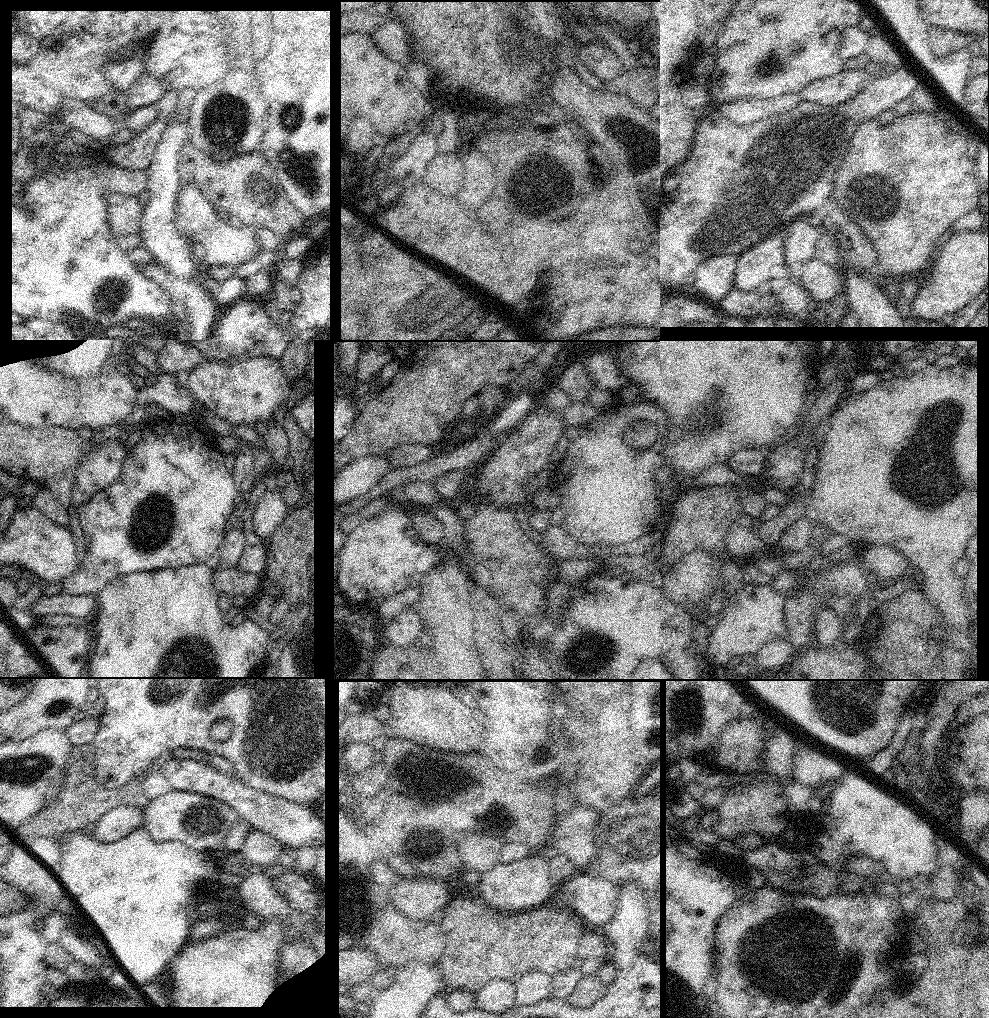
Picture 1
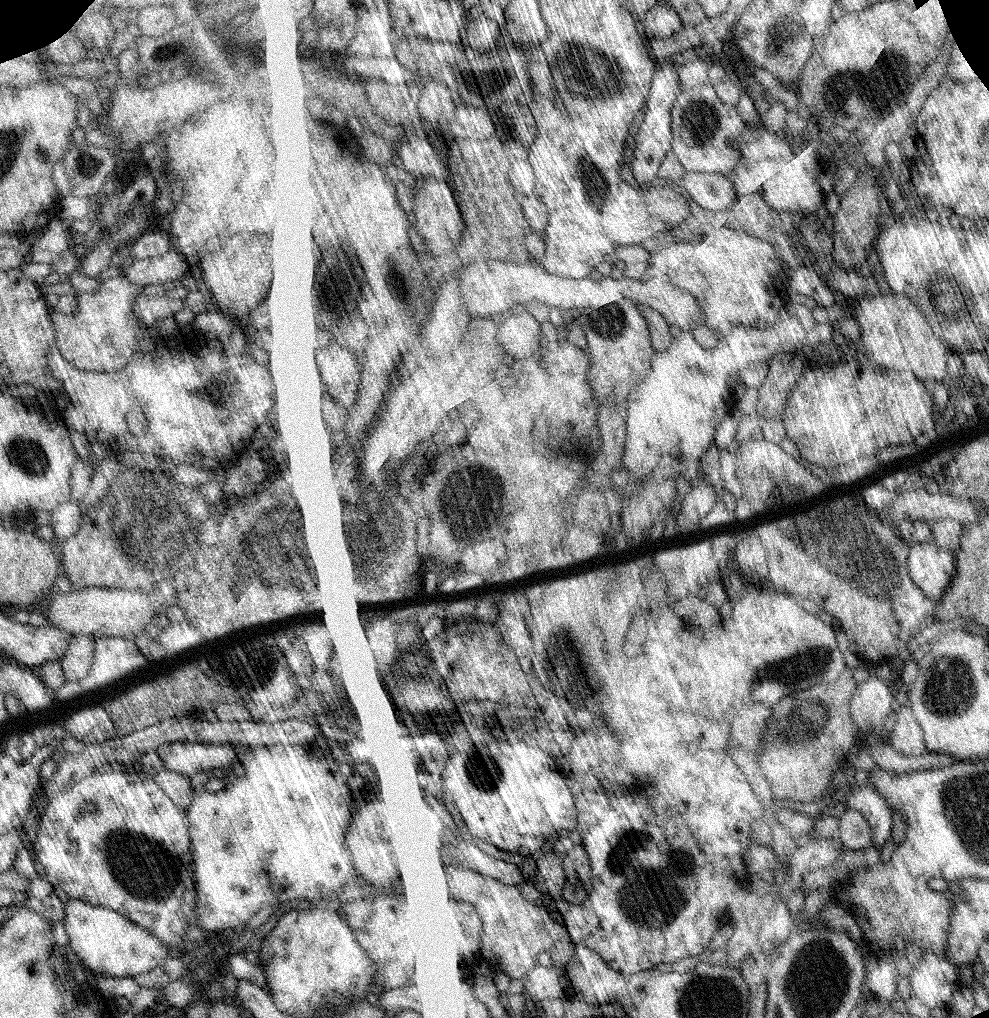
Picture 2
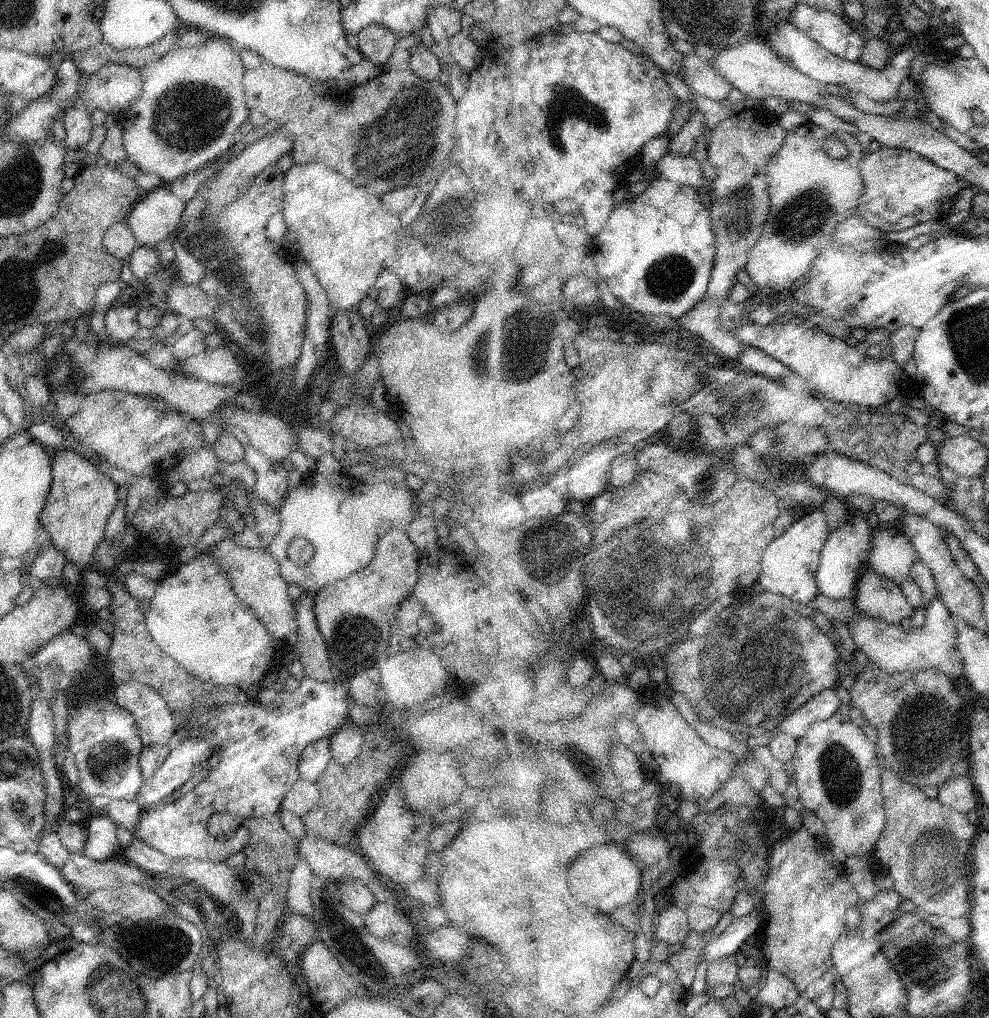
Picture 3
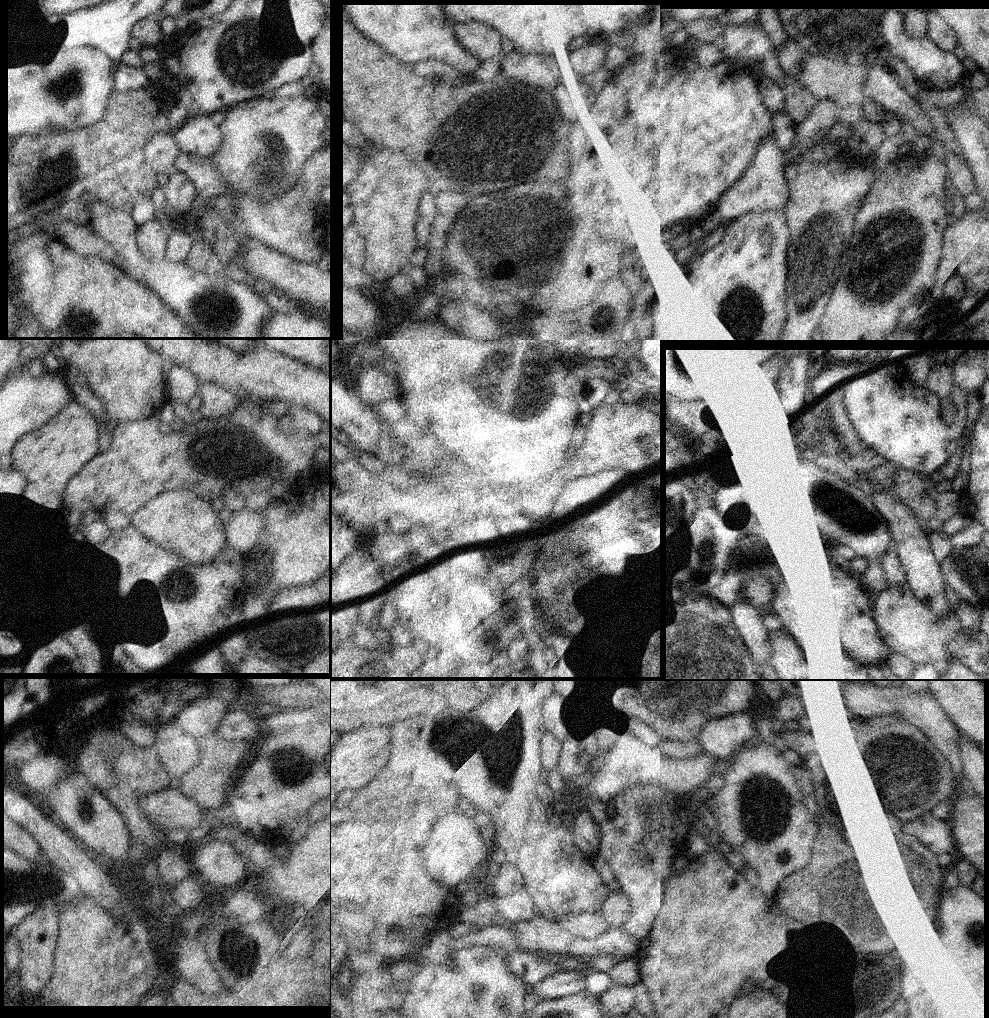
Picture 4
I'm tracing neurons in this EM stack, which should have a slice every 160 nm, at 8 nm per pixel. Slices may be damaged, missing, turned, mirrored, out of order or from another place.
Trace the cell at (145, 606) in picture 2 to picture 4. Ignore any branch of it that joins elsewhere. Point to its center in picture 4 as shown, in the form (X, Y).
(924, 711)

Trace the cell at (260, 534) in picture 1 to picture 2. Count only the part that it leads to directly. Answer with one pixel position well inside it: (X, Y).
(88, 723)

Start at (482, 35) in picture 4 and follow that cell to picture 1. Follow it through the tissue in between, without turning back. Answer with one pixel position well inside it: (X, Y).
(125, 213)

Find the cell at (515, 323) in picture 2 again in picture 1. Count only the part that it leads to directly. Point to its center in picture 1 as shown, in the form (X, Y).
(350, 967)

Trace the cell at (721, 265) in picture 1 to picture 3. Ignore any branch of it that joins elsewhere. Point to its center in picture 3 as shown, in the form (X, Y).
(157, 213)

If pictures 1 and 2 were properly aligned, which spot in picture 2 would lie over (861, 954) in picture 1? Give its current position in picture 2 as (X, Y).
(635, 837)

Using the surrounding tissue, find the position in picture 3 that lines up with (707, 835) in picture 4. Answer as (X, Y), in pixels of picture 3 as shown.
(797, 815)

